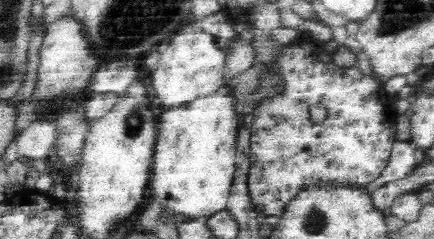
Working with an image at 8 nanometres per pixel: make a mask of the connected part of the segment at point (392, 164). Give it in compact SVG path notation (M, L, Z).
M396 139L392 145L386 168L374 182L366 184L368 191L372 193L377 188L388 184L388 182L406 178L408 174L418 167L414 156L416 150L417 147L411 141Z

